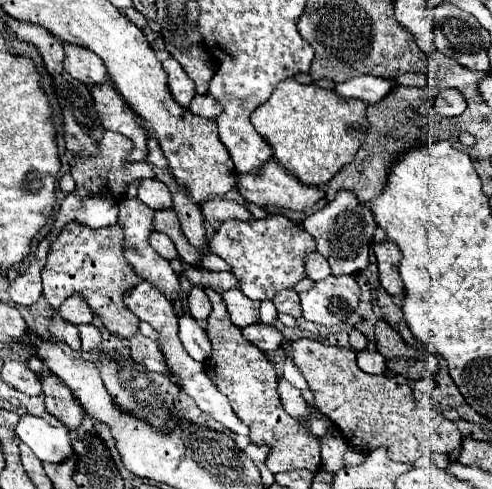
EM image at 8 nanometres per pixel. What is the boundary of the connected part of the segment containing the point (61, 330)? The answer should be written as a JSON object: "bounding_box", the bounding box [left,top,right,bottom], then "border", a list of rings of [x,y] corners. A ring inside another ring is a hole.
{"bounding_box":[48,319,82,351],"border":[[[54,319],[48,329],[50,329],[50,333],[52,333],[56,339],[64,341],[64,343],[70,345],[74,351],[82,351],[82,347],[80,347],[80,335],[78,335],[76,325],[72,325],[72,323],[68,323],[68,321],[62,321],[62,319]]]}

